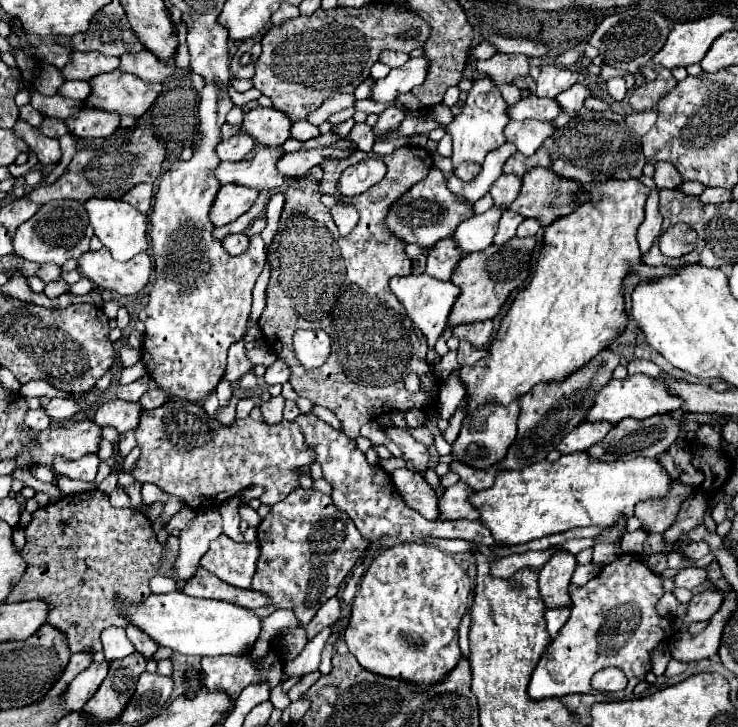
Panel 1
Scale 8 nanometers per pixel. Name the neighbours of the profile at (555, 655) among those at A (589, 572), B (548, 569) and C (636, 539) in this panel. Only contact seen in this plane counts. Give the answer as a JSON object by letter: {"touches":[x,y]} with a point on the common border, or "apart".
{"A":{"touches":[588,581]},"B":{"touches":[570,595]},"C":{"touches":[631,554]}}

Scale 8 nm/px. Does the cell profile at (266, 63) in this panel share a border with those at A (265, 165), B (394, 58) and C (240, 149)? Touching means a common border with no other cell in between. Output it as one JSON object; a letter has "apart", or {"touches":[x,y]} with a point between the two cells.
{"A":"apart","B":{"touches":[392,50]},"C":"apart"}

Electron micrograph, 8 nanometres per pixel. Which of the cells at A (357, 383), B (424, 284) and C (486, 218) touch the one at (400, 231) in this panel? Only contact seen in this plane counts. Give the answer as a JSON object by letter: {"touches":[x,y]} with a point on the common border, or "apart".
{"A":{"touches":[396,200]},"B":"apart","C":{"touches":[460,223]}}

